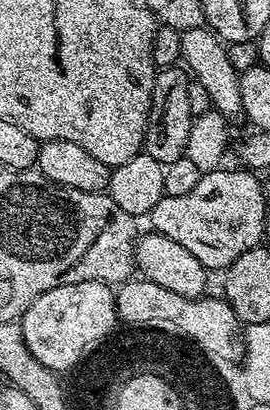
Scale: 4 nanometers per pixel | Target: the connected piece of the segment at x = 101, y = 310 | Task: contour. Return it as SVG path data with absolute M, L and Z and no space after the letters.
M75 281L71 285L59 285L40 295L35 305L31 305L31 309L27 309L27 313L21 316L19 326L27 349L31 349L31 356L40 365L50 369L67 367L69 363L73 363L82 351L92 347L118 321L117 297L110 284Z

